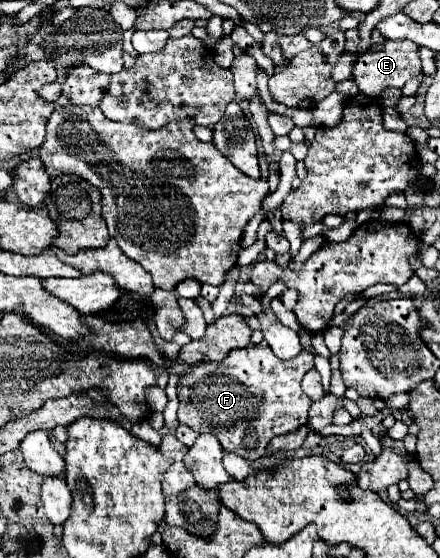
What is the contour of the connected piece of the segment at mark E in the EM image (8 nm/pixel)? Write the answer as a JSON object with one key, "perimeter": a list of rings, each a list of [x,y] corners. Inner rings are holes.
{"perimeter":[[[384,40],[364,52],[354,64],[354,82],[366,96],[380,96],[384,88],[404,88],[404,84],[422,72],[420,46],[412,40]]]}

